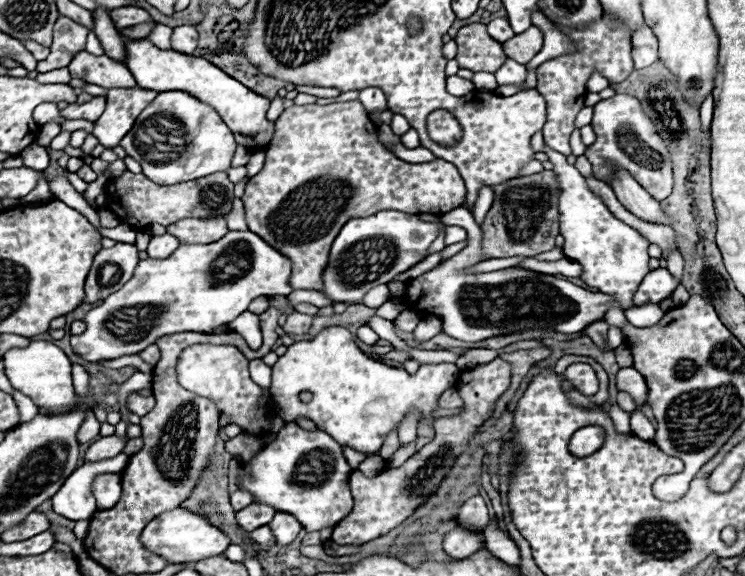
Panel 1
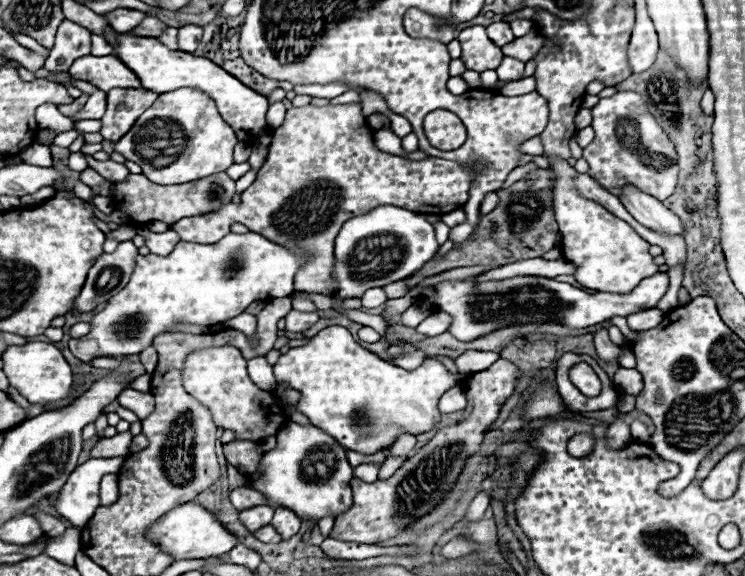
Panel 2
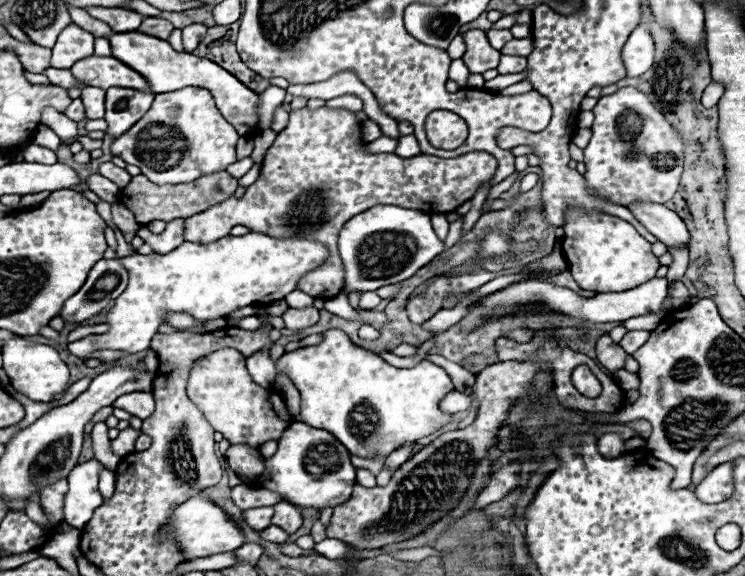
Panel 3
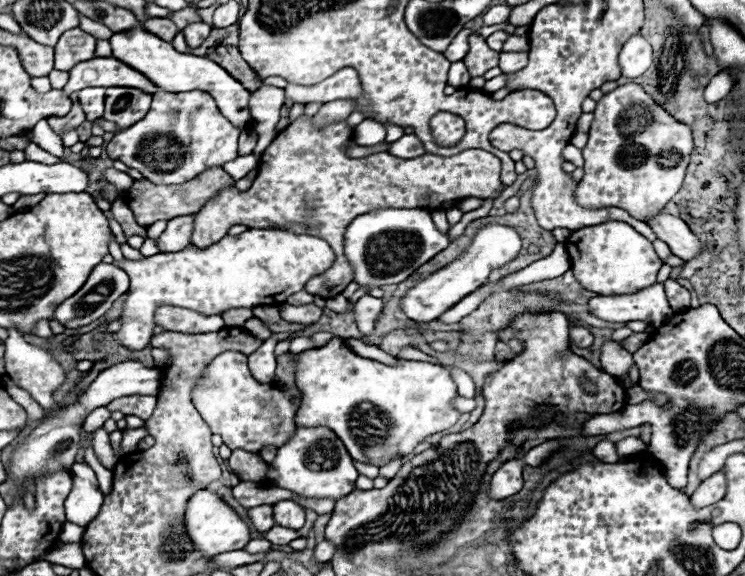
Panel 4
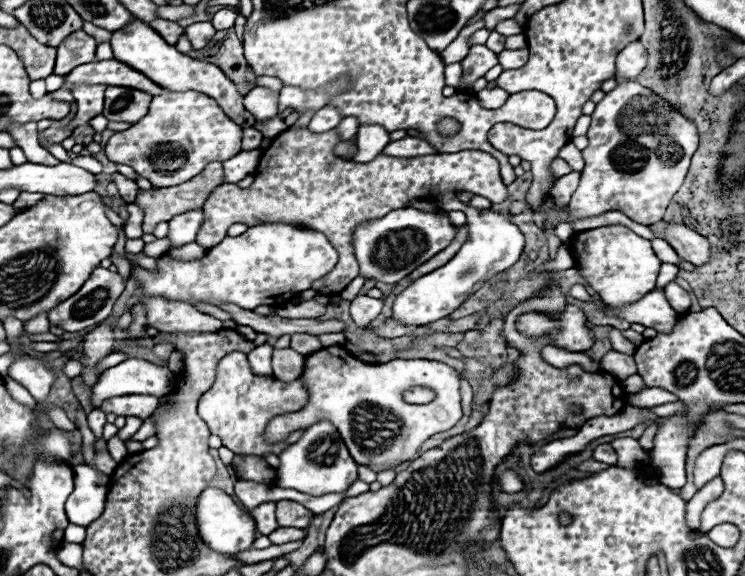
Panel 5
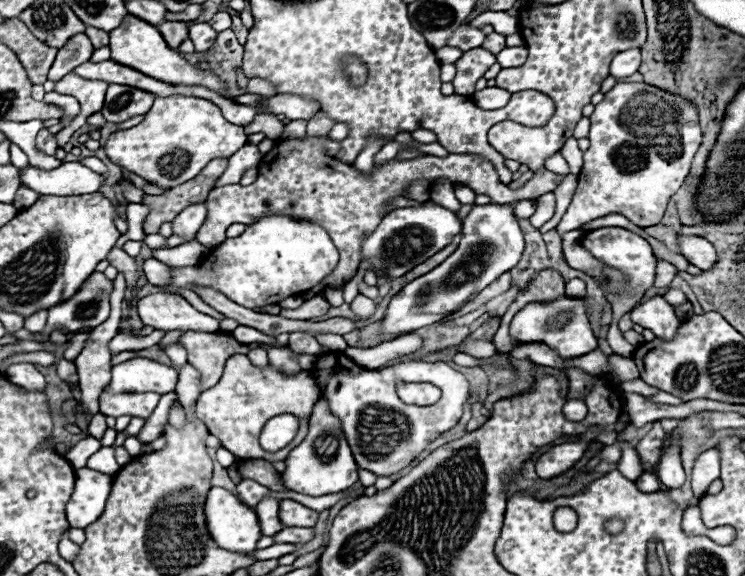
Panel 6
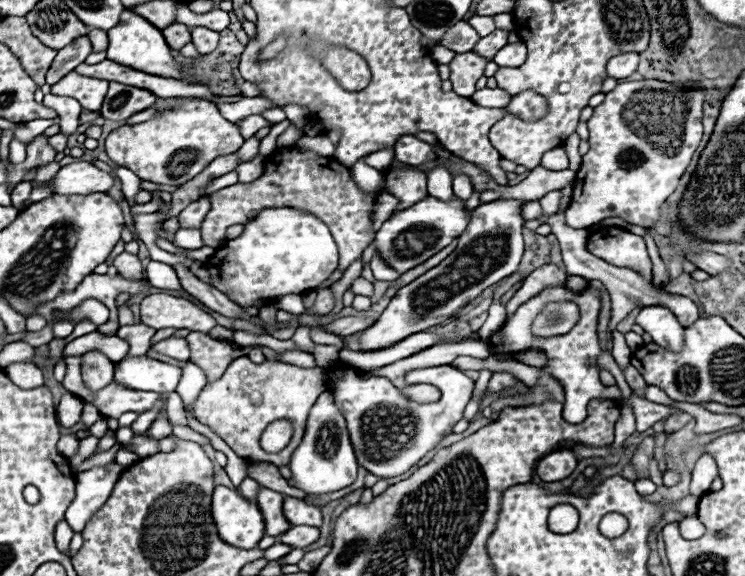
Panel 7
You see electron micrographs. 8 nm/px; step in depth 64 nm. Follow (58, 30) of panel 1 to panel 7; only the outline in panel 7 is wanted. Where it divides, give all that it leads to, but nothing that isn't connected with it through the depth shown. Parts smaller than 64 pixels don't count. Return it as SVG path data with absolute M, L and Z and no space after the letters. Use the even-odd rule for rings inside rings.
M80 36L72 44L58 50L58 56L54 58L54 62L48 70L46 82L56 84L60 78L64 78L68 72L72 72L78 64L82 64L90 52L92 52L92 44L90 44L88 36Z

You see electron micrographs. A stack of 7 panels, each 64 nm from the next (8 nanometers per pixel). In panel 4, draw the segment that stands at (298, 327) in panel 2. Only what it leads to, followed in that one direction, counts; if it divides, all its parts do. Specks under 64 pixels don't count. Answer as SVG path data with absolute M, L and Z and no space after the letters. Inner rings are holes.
M284 304L280 308L282 320L292 322L292 324L302 324L302 326L314 324L320 318L320 314L322 314L322 310L314 304L306 304L306 306L288 306L288 304Z

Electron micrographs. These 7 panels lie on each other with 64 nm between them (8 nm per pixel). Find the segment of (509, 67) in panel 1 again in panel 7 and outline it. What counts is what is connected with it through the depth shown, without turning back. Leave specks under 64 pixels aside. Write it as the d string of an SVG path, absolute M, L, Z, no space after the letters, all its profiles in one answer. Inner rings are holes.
M522 42L516 44L506 44L496 56L494 62L498 66L520 66L526 60L526 46Z

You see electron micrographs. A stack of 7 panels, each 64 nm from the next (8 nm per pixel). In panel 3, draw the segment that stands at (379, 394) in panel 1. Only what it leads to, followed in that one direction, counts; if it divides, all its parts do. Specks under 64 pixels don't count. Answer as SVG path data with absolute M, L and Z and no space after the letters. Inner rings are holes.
M326 330L322 336L322 342L316 346L286 352L276 362L276 370L286 374L302 394L302 422L334 434L352 456L386 458L394 448L406 442L416 442L418 438L424 438L450 422L452 416L442 412L438 406L440 400L454 390L454 384L444 368L428 360L422 360L414 368L396 368L380 356L356 346L342 330Z

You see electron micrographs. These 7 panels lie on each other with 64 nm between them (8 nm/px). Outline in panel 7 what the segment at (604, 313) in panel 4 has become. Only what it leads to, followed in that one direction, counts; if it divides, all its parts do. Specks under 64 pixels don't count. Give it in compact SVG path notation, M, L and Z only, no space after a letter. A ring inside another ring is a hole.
M648 306L642 308L636 316L636 324L640 324L656 344L664 344L664 348L680 350L684 338L684 326L676 320L676 316L666 306Z

